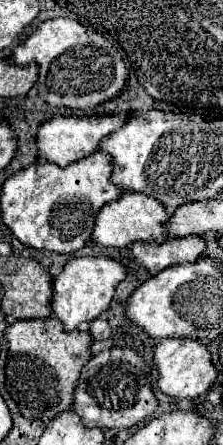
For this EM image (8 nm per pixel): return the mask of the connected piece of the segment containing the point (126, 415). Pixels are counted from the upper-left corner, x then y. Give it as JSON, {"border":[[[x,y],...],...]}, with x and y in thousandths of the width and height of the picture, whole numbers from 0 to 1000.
{"border":[[[502,780],[422,798],[368,829],[368,847],[332,888],[332,919],[377,955],[448,955],[457,964],[583,964],[664,942],[709,915],[682,879],[682,829],[646,807],[574,780]]]}

